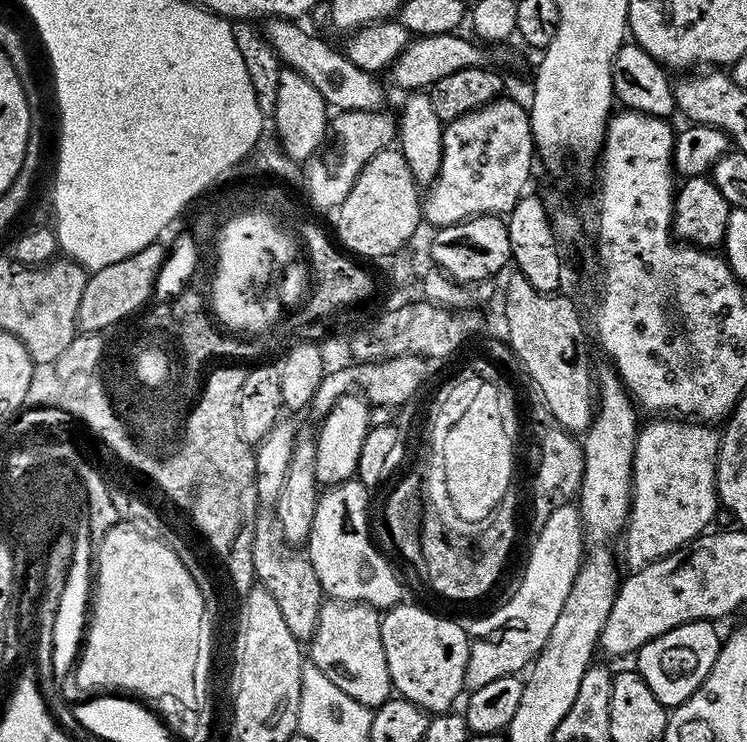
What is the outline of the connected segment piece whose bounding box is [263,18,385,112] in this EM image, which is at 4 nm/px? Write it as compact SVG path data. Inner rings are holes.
M268 18L263 21L264 24L264 36L266 39L268 39L268 44L270 47L273 48L274 51L276 51L276 56L278 59L281 60L281 65L283 65L284 68L292 68L294 69L298 74L302 74L302 78L306 78L306 82L311 82L314 86L314 90L318 90L318 94L322 94L322 98L330 105L333 109L339 110L341 112L344 111L374 111L376 109L383 109L385 107L384 105L384 88L382 85L379 84L377 77L373 75L371 72L367 72L366 70L362 70L358 66L354 66L354 62L350 62L350 58L347 54L345 54L343 51L340 52L336 48L331 48L330 45L327 44L326 41L323 40L320 36L311 36L310 33L307 32L306 29L303 28L303 23L297 22L295 19L292 18Z

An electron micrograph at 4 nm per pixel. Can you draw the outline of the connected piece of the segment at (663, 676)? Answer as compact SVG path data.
M695 620L646 642L635 653L635 671L644 679L646 686L654 690L654 698L658 698L658 702L665 706L681 704L694 694L694 690L698 690L698 686L702 686L722 643L721 633L716 633L716 628L715 623Z

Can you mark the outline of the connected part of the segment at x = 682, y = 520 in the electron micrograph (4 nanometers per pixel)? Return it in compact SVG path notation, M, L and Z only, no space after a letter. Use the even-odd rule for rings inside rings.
M652 418L648 425L641 427L636 433L636 445L634 446L634 458L632 459L632 507L628 513L628 523L622 533L624 540L624 552L632 566L643 566L652 560L658 560L662 556L669 556L679 548L690 543L701 535L709 527L708 523L716 516L718 509L718 497L716 495L716 460L720 456L721 433L715 432L715 427L704 422L689 422L684 418Z

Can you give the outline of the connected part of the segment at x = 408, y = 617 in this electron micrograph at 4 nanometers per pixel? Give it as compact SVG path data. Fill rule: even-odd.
M401 602L395 608L383 613L380 629L382 630L382 646L386 650L386 666L390 670L392 687L403 699L414 702L429 714L447 712L452 704L465 691L464 675L468 669L468 642L470 632L456 620L447 620L444 616L435 616L416 604Z

